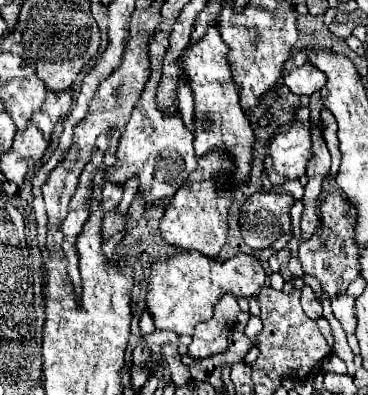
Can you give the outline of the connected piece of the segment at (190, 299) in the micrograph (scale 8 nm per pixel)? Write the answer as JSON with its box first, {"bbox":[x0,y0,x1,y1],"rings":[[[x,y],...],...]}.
{"bbox":[146,251,266,335],"rings":[[[188,251],[170,257],[168,261],[158,261],[152,265],[152,275],[148,283],[146,305],[154,317],[156,329],[174,331],[178,335],[192,335],[196,323],[212,319],[212,309],[216,301],[224,295],[252,297],[264,285],[266,271],[262,263],[248,253],[236,253],[228,261],[216,261],[204,257],[202,253]]]}

